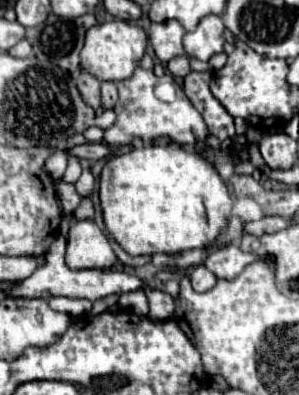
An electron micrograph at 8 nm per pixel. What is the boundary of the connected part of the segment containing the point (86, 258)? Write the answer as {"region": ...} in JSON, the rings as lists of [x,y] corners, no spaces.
{"region":[[[92,220],[72,222],[66,246],[66,264],[70,268],[112,268],[114,262],[116,254],[108,238]]]}

